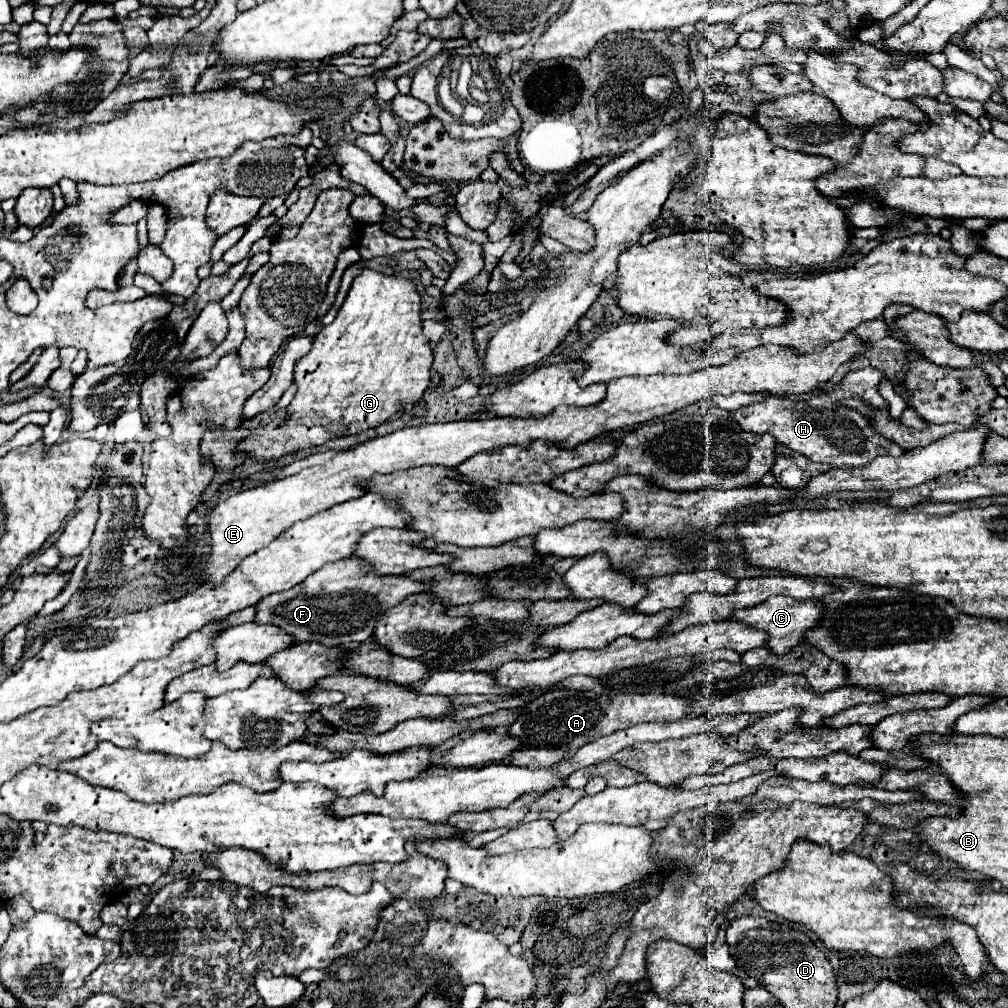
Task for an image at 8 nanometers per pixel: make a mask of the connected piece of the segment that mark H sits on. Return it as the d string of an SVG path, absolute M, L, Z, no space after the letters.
M861 368L851 370L843 376L841 382L817 388L819 394L813 394L809 400L791 400L791 398L777 398L771 396L763 402L755 402L749 406L741 406L731 412L731 418L739 422L745 432L753 434L771 434L779 444L789 446L791 450L807 456L813 462L831 464L833 468L841 466L863 466L869 464L877 456L901 456L905 450L885 440L879 432L875 432L869 424L867 416L861 416L855 408L849 408L845 402L847 398L859 398L869 408L889 410L889 402L879 394L879 384L887 380L883 372L877 368Z

